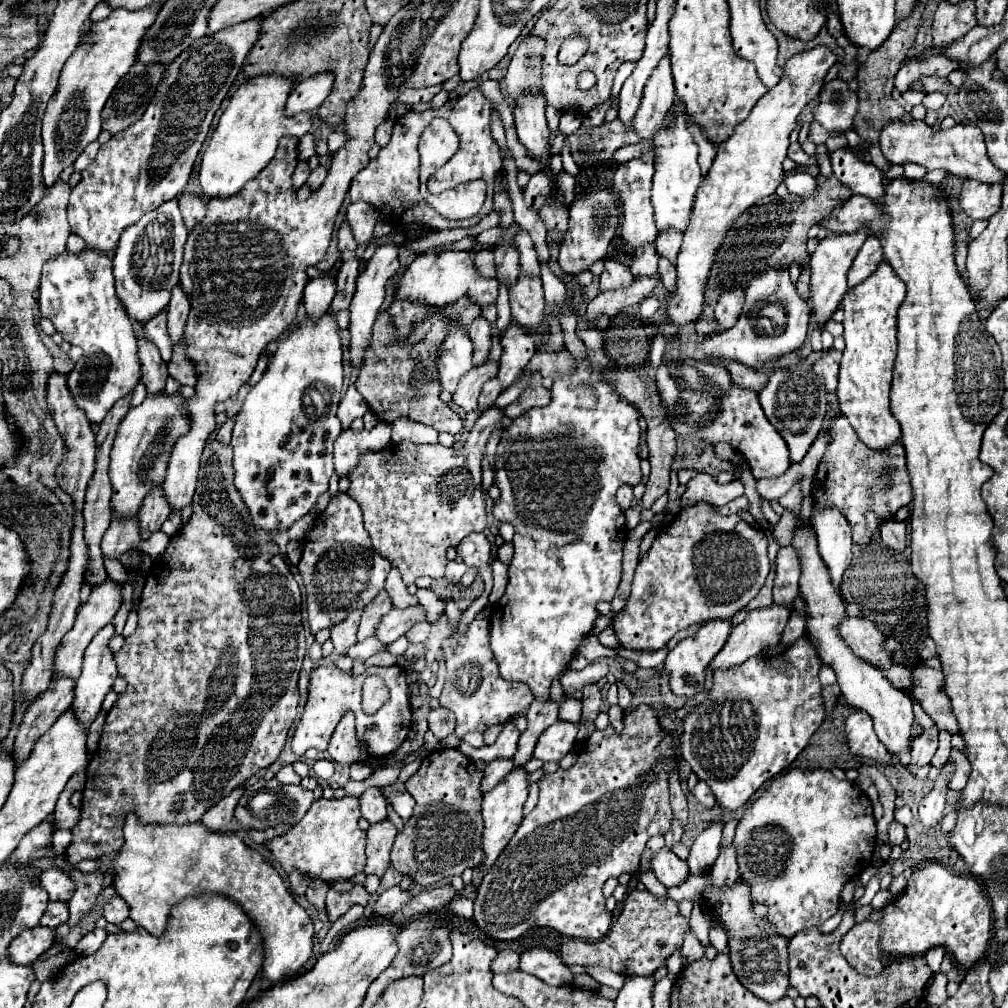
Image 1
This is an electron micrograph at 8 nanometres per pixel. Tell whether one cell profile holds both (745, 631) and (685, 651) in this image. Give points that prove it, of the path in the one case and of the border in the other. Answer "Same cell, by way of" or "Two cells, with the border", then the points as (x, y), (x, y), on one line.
Two cells, with the border (707, 672), (708, 664), (722, 650), (730, 637), (733, 627)

